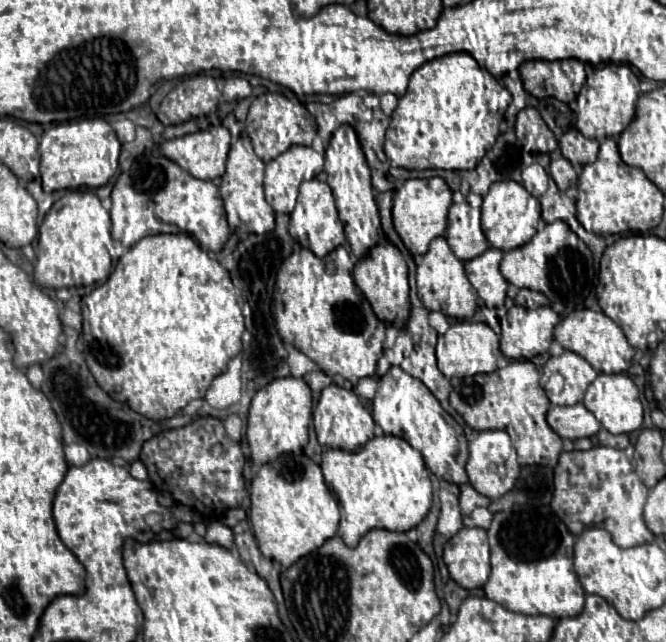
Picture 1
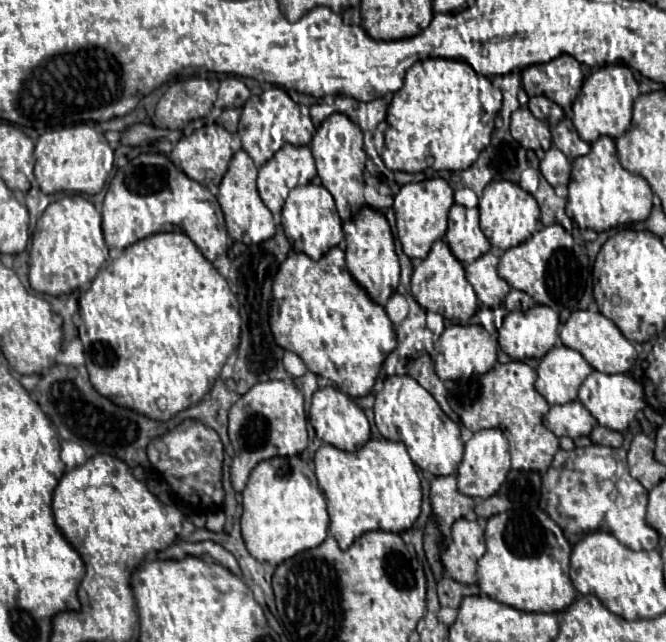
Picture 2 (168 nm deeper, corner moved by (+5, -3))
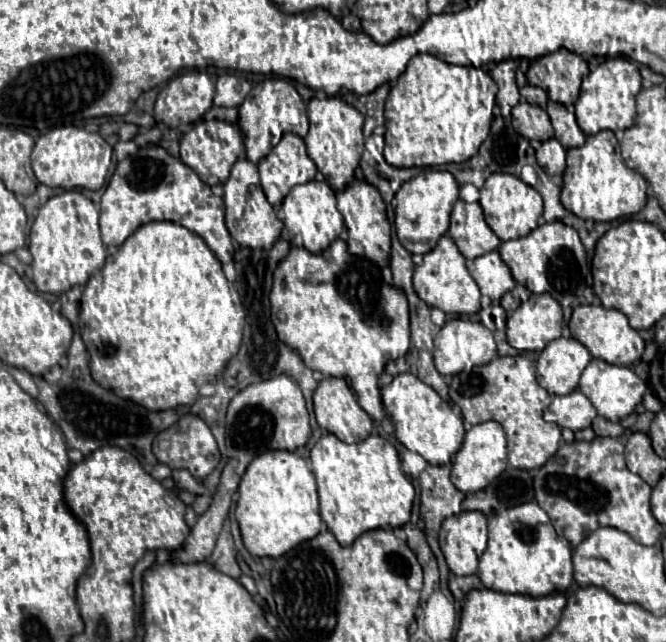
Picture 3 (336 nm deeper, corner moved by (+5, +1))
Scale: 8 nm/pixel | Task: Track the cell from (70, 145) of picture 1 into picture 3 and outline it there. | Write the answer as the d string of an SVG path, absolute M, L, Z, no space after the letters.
M74 125L51 128L43 134L33 148L31 164L38 183L51 188L85 188L99 190L112 164L113 147L109 146L97 132L87 132Z

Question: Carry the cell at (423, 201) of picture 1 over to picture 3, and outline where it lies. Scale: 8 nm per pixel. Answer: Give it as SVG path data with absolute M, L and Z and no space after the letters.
M427 170L405 182L395 194L395 230L405 250L411 254L427 254L433 250L437 240L449 230L449 216L457 198L459 184L453 174L445 170Z

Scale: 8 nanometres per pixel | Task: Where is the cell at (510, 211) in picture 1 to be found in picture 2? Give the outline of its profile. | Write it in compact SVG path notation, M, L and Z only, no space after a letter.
M507 180L491 182L485 188L483 196L479 198L479 214L481 214L481 230L485 238L491 242L491 246L503 250L519 246L527 238L531 238L531 234L539 226L539 206L535 198L529 192L525 192L521 186Z

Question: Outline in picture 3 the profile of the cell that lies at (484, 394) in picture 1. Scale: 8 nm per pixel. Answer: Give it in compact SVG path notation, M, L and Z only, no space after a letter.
M497 356L485 366L475 366L467 380L461 380L461 374L453 378L451 388L449 388L451 400L461 408L461 414L467 422L471 424L481 424L487 420L495 420L503 426L507 434L507 448L509 448L509 462L513 468L519 470L533 470L541 468L559 448L561 444L561 428L557 424L545 422L543 420L543 410L549 406L551 396L547 394L545 388L537 384L535 378L535 364L523 356Z

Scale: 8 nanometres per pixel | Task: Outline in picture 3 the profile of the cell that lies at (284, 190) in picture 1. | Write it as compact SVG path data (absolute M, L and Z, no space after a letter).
M285 134L257 166L261 186L273 208L283 202L293 186L305 184L317 174L317 166L309 158L303 138L297 134Z

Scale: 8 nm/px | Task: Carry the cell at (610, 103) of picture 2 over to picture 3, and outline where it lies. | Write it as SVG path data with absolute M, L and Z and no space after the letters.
M611 58L583 78L581 94L575 104L577 124L585 134L597 134L599 130L627 130L635 124L635 96L641 90L641 74L635 62L627 58Z

